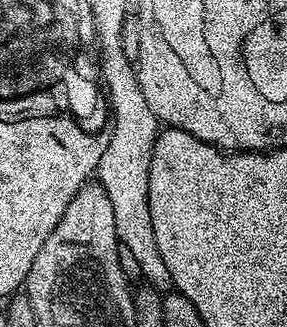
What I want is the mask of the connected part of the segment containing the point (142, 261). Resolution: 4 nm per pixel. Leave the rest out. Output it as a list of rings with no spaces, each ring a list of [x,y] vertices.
[[[137,75],[128,82],[128,90],[109,90],[112,82],[116,82],[116,78],[102,78],[106,102],[108,100],[112,105],[112,135],[107,135],[100,157],[98,181],[102,188],[106,188],[106,196],[110,196],[110,205],[114,208],[117,242],[135,255],[141,279],[153,290],[164,292],[172,286],[172,277],[158,253],[158,240],[154,240],[154,224],[150,220],[148,203],[150,156],[154,152],[158,123],[146,104],[146,96],[142,96]]]

